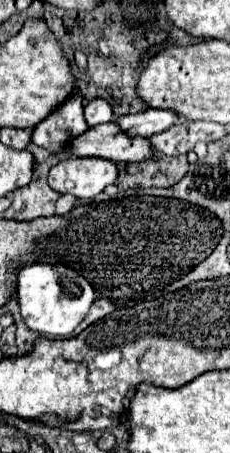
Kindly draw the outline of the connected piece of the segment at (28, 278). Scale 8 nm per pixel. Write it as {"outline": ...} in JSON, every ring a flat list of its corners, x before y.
{"outline":[[33,263,23,267,17,277,17,295,19,295,21,315,27,327,59,339,73,335,75,327,87,317,95,301,95,291,85,277,81,277,71,267,51,265,51,263]]}

